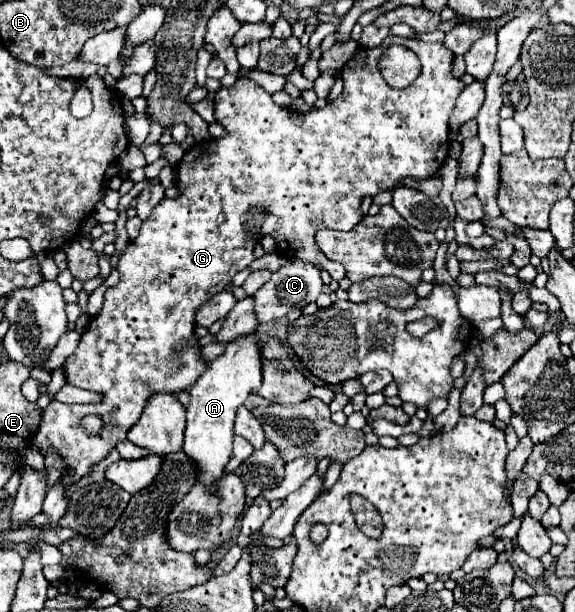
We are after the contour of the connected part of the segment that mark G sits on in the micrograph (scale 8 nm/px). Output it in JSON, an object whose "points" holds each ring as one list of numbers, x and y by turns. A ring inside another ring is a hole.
{"points":[[387,35,385,41,373,49,361,49,343,69,341,69,341,77,343,77,343,93,333,99,327,107,323,109,311,109,309,113,301,115,301,113,295,113,291,109,285,109,285,107,277,107,271,99,271,95,259,87,257,83,253,83,251,79,247,77,239,77,235,85,231,87,221,87,215,95,215,115,217,115,217,121,221,125,225,125,225,129,229,131,227,137,223,139,217,139,217,141,209,141,209,143,199,143,199,145,193,145,185,155,183,159,179,161,177,165,177,187,181,191,181,197,179,199,165,199,161,201,153,213,149,215,149,219,143,221,141,225,141,233,135,241,131,241,127,245,127,249,123,251,119,263,117,263,117,271,119,271,119,283,115,287,109,287,105,291,105,303,103,303,103,309,99,315,95,315,91,321,89,321,89,327,85,329,85,333,81,335,81,341,79,341,79,347,75,349,75,353,71,357,67,357,65,365,63,365,63,371,65,371,65,379,69,385,75,385,75,387,81,387,81,389,91,389,91,391,99,391,105,395,105,399,99,403,99,405,63,405,63,403,57,403,57,401,51,401,47,405,47,409,43,411,43,421,41,421,41,429,35,433,33,437,33,443,35,447,41,451,41,455,45,457,47,453,57,453,63,461,63,469,61,469,61,477,59,477,59,483,69,489,75,481,83,479,85,475,91,473,91,469,103,461,109,451,127,437,127,431,139,421,147,401,155,395,155,393,181,393,181,391,189,391,197,377,201,377,201,373,207,369,207,361,203,359,201,355,201,345,199,345,199,339,195,335,195,313,199,311,199,307,209,301,213,295,221,293,223,289,227,289,231,285,231,279,237,271,245,269,251,265,251,261,255,259,253,255,253,249,255,245,259,243,259,239,263,235,271,235,276,240,276,247,280,250,281,254,290,256,290,258,299,257,299,259,305,259,305,261,313,261,313,265,319,265,319,269,327,269,331,273,331,277,335,281,341,281,345,277,345,267,341,263,335,263,331,259,327,259,321,249,317,247,315,243,315,235,317,231,321,229,339,229,339,231,351,231,361,219,363,219,363,213,361,213,361,199,367,197,367,195,377,195,379,191,385,191,385,189,393,189,395,183,403,177,415,177,415,179,427,179,429,175,437,173,439,167,443,165,443,161,447,159,447,151,449,151,449,137,447,137,447,121,455,109,455,101,457,97,461,95,461,91,465,89,465,83,461,79,455,79,451,75,451,63,453,63,453,53,443,45,443,43,425,43,425,41,417,41,417,39,401,39,401,37,395,37,395,35],[391,43,399,43,407,49,411,49,421,65,423,65,423,71,421,75,405,89,395,89,391,85,387,85,387,81,381,77,381,69,379,69,379,59,381,55,387,51,387,47],[89,413,95,413,95,415,101,415,103,417,103,423,105,423,105,431,101,431,101,435,97,437,87,437,81,429,79,429,79,421,83,415,89,415]]}

